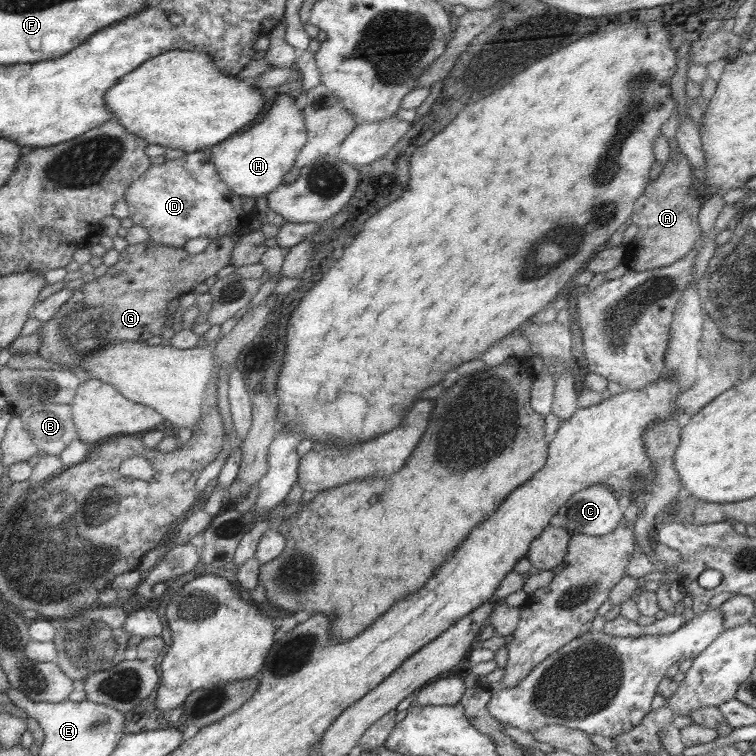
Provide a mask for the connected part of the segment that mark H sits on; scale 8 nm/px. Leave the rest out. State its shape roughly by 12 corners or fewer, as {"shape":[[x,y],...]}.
{"shape":[[279,94],[261,122],[210,147],[219,178],[259,198],[306,143],[302,109]]}

